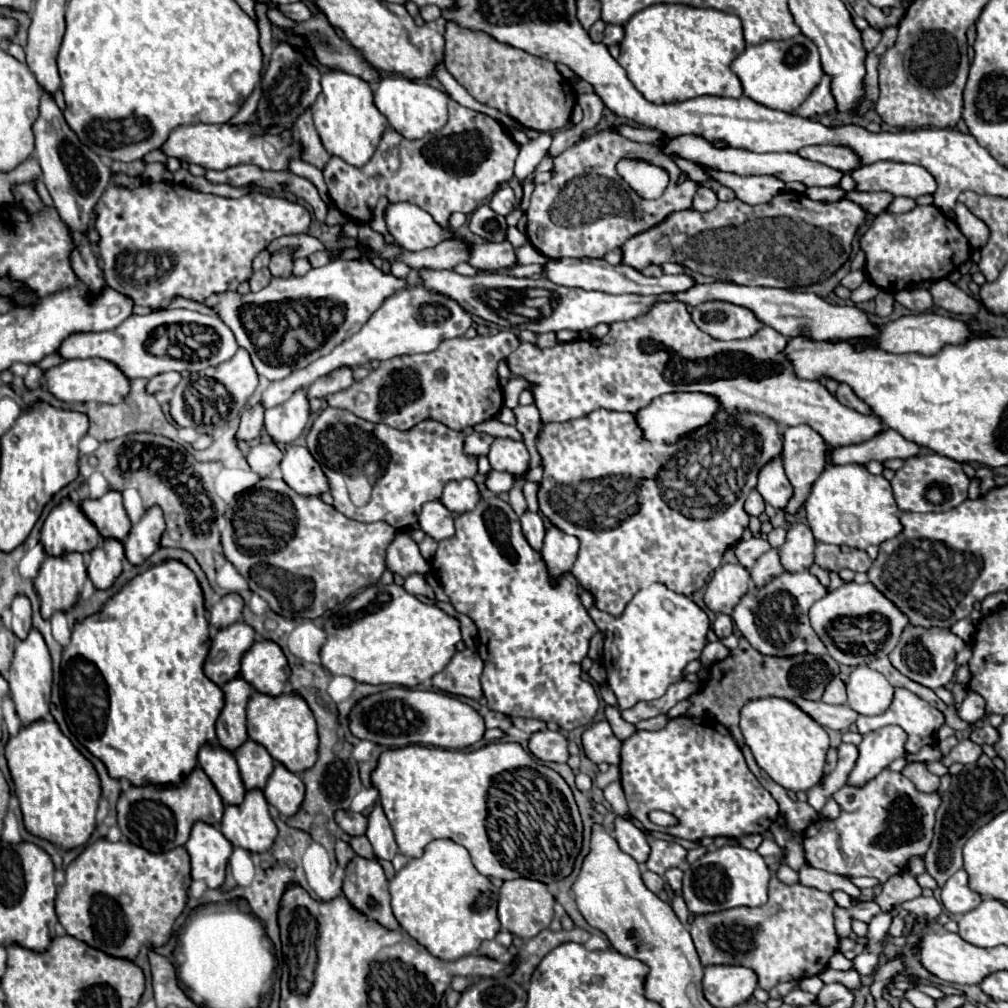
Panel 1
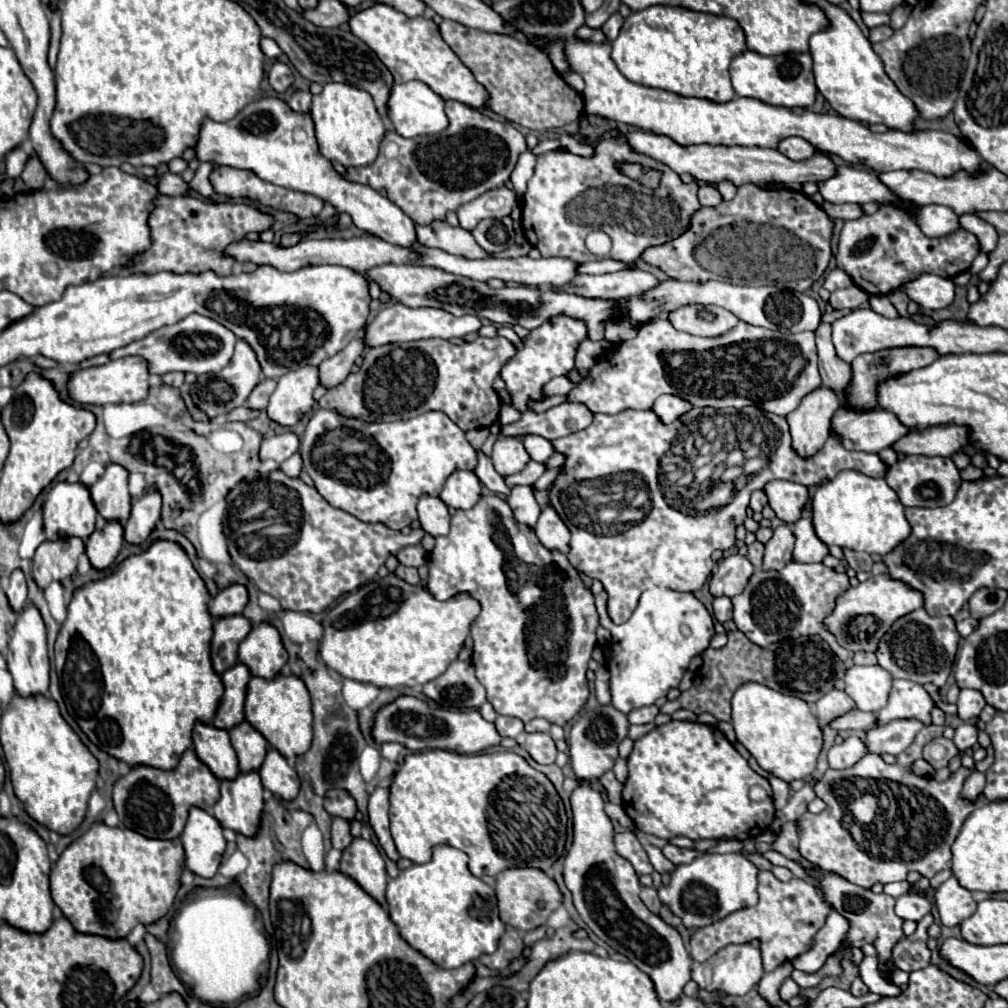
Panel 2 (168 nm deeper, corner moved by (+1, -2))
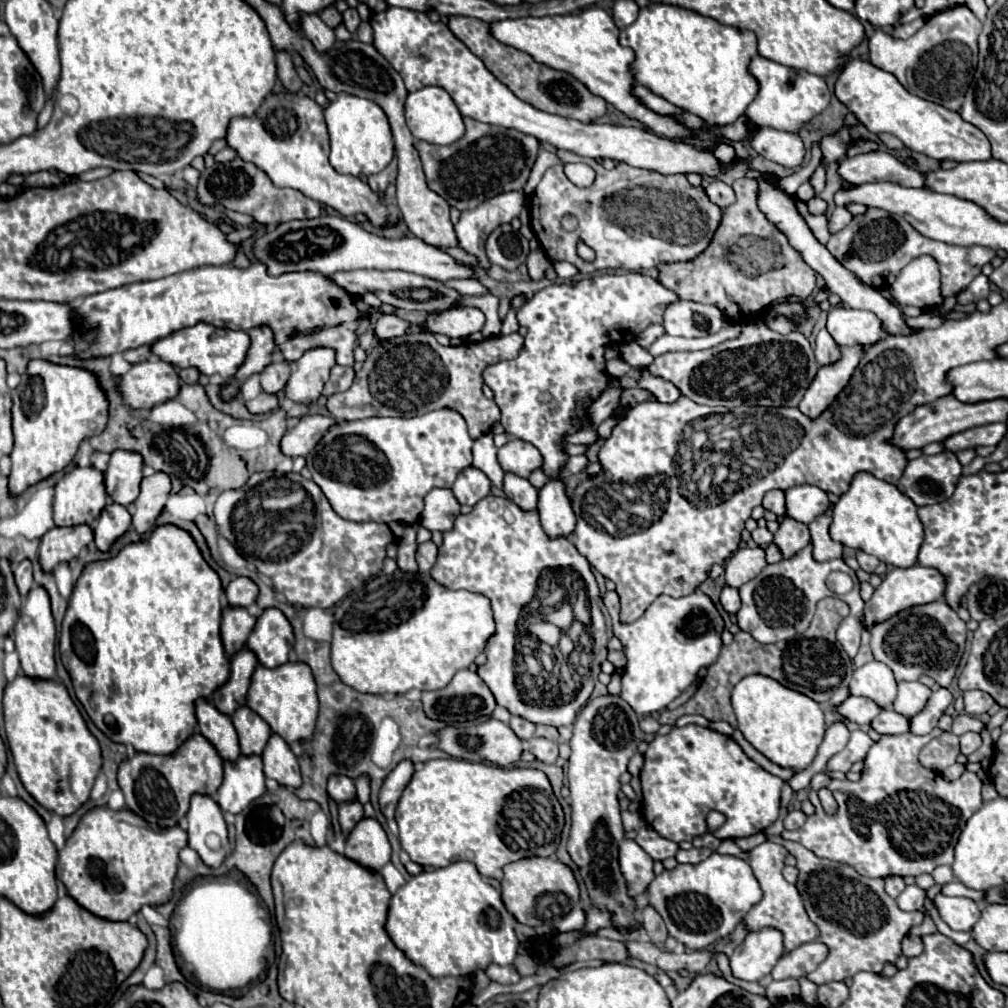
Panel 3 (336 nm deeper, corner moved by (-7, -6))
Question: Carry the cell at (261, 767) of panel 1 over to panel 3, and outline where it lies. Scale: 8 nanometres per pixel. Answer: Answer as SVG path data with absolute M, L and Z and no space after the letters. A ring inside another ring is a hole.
M247 705L239 707L239 711L235 711L235 715L231 715L231 721L239 735L241 753L261 755L263 747L267 745L267 739L271 737L271 727Z

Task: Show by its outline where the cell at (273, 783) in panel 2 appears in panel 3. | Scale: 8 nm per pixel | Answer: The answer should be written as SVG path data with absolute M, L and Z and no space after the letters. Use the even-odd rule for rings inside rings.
M271 733L263 753L263 771L267 777L279 781L285 787L297 789L301 785L301 773L299 773L299 763L285 739L277 733Z

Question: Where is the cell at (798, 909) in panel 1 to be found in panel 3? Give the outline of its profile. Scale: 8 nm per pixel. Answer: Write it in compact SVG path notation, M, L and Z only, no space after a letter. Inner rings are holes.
M761 843L757 845L753 851L749 851L749 865L763 889L763 899L751 907L751 911L745 915L745 925L749 931L759 931L763 927L775 927L783 933L783 941L785 941L785 949L791 951L803 943L809 943L809 941L815 941L819 937L819 929L809 921L807 913L805 913L805 907L803 907L803 901L797 893L797 887L787 883L785 877L781 875L787 855L787 849L783 845L777 845L777 843Z

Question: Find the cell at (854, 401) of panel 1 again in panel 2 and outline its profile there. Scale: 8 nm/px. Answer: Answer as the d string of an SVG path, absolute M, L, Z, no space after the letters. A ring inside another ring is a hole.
M821 323L815 331L817 337L817 351L819 351L819 373L825 387L831 387L839 401L847 395L847 383L851 383L851 365L843 363L835 355L835 347L831 343L831 325Z

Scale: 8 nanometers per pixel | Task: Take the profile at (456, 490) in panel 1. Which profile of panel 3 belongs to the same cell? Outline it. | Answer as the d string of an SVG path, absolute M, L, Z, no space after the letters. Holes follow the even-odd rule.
M467 467L459 473L451 491L455 493L455 497L461 505L471 505L473 507L477 501L481 501L483 497L489 495L491 481L487 479L487 475L483 471L475 469L475 467Z

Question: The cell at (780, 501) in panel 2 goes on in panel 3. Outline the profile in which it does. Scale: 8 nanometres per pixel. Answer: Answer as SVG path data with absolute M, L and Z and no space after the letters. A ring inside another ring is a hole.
M797 485L785 491L787 495L787 517L801 523L811 523L817 515L829 509L829 497L815 485Z

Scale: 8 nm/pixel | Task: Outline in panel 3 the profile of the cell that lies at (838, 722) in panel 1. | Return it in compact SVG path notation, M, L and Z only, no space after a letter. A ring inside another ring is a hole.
M883 709L873 721L871 727L881 735L899 735L909 731L909 719L905 715L899 715L893 709Z

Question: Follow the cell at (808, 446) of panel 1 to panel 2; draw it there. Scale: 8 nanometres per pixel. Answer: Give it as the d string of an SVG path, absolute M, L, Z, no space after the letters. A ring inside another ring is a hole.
M819 387L803 397L801 405L787 415L793 449L799 457L809 459L829 439L829 421L839 407L839 399L827 387Z

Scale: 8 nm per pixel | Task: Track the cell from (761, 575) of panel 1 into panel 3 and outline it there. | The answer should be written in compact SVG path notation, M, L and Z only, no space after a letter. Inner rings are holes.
M783 519L779 531L775 533L775 545L781 549L783 557L793 557L799 549L809 543L809 529L805 523L795 519Z

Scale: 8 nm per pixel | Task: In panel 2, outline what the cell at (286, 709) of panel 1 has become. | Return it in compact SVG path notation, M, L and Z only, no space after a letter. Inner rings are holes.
M251 677L247 685L245 699L245 719L267 739L271 747L275 747L283 757L299 757L307 747L311 747L311 701L305 683L299 677L275 677L273 681Z

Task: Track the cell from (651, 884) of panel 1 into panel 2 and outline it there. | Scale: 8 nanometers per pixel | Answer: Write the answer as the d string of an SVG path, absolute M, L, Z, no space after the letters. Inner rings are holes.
M643 887L643 889L641 889L641 899L643 899L643 903L645 903L653 913L659 913L661 901L659 901L659 895L657 895L657 889L655 889L655 887Z

